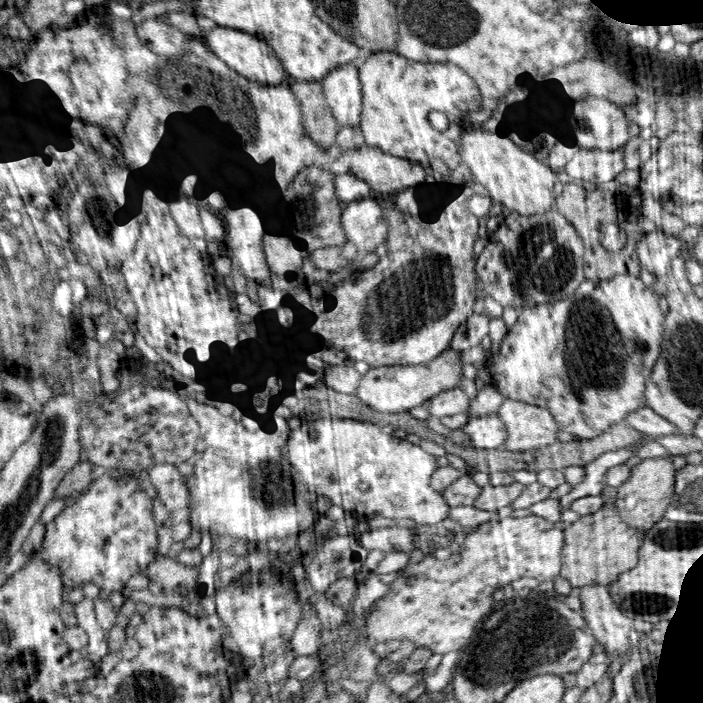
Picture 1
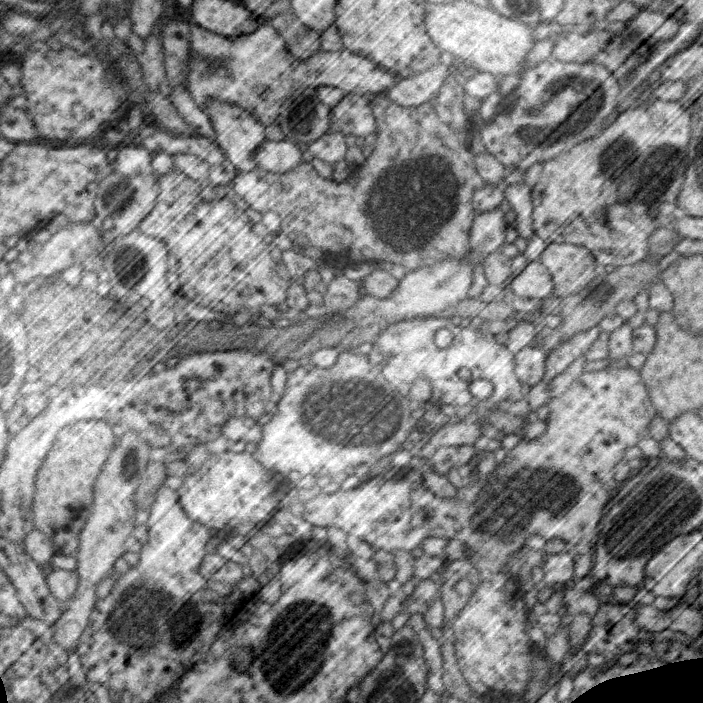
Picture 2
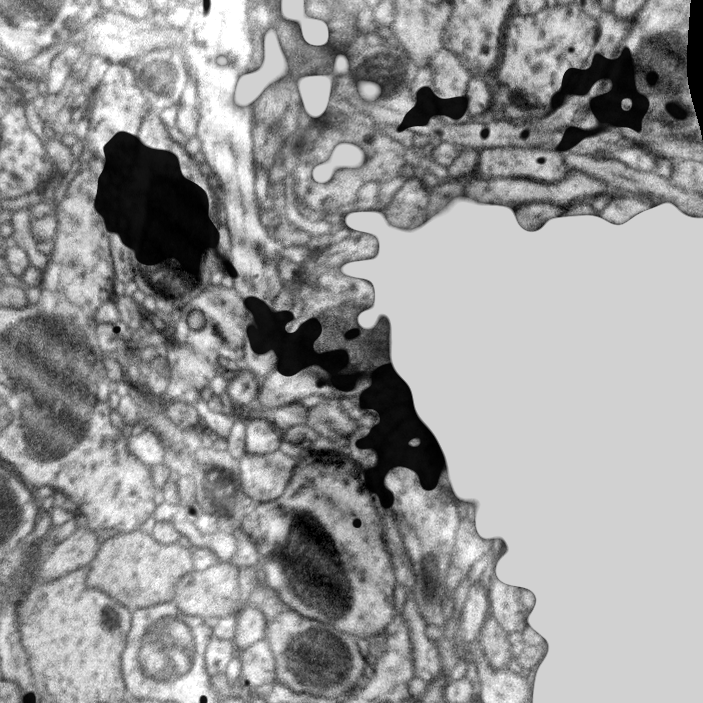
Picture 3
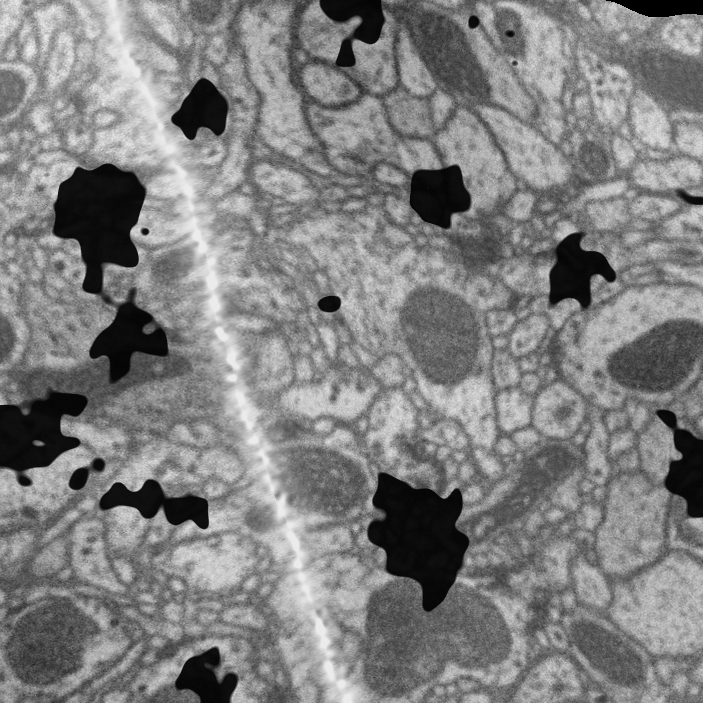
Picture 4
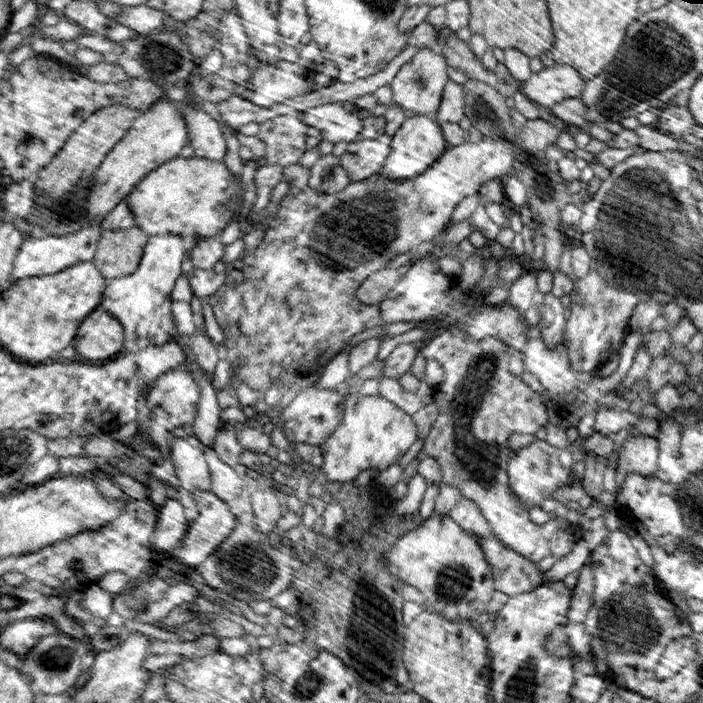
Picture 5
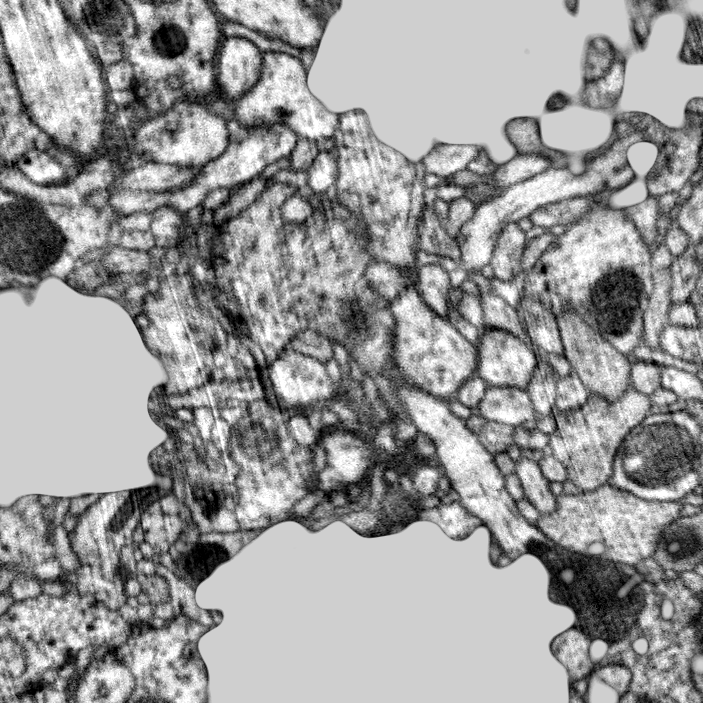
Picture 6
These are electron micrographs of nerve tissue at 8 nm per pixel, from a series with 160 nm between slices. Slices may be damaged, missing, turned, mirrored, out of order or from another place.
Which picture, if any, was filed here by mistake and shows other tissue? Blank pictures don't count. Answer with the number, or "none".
none

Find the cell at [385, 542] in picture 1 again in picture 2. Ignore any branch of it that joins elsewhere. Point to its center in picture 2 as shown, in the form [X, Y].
[458, 434]

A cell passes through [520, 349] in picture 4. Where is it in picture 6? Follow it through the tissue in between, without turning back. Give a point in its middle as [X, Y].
[620, 163]

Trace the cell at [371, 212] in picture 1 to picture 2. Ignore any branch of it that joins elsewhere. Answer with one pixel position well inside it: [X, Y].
[352, 115]

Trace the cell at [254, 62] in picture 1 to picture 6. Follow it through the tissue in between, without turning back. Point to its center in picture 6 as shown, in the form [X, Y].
[239, 62]

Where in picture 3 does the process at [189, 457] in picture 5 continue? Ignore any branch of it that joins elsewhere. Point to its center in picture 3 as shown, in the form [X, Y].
[451, 82]

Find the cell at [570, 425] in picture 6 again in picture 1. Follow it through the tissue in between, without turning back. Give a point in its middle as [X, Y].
[601, 552]

